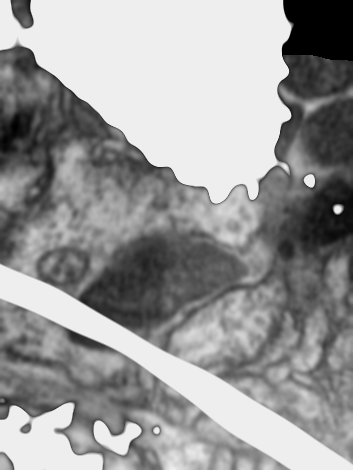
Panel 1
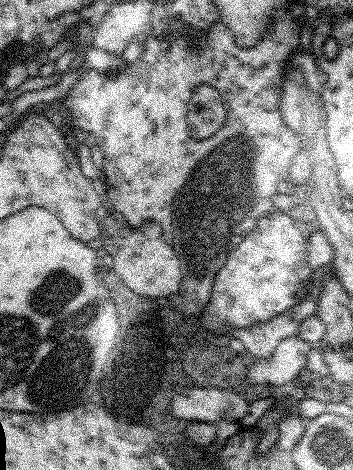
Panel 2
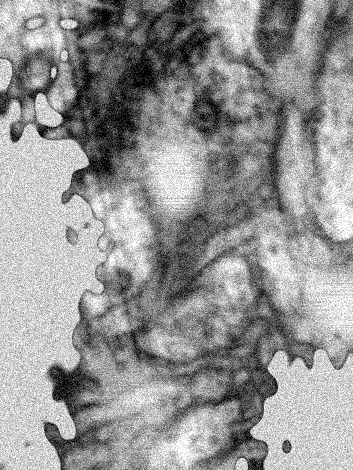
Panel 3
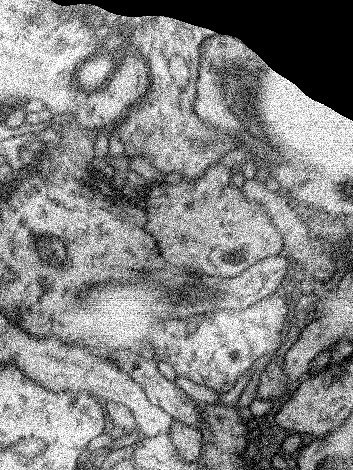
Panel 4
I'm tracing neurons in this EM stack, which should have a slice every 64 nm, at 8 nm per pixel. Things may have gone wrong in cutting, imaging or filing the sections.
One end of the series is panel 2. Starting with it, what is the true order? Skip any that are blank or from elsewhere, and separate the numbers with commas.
2, 1, 4, 3

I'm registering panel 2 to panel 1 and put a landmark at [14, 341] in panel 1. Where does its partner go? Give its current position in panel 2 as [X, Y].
[263, 87]

